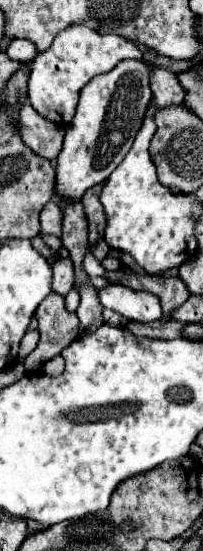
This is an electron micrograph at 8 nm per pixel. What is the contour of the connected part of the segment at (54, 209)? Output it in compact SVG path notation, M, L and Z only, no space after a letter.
M51 200L43 210L41 210L41 232L43 234L53 234L53 236L61 236L61 210L59 206Z

